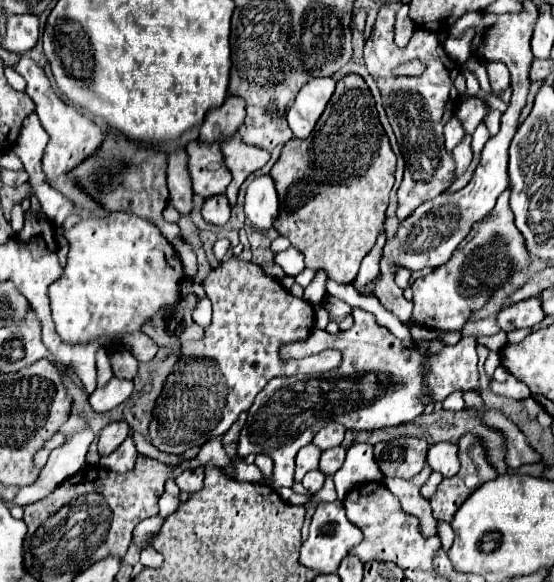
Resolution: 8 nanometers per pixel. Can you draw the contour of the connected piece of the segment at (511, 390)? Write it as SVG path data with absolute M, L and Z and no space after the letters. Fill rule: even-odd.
M510 376L506 382L492 382L492 392L500 394L500 396L514 398L514 400L522 400L522 398L528 396L526 384L518 382L514 376Z

